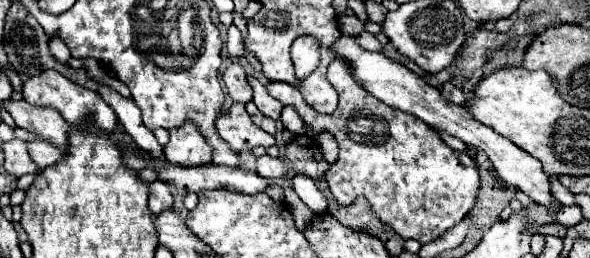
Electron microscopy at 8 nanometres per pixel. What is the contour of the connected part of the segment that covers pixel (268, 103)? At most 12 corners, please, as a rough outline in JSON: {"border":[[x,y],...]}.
{"border":[[248,76],[262,114],[278,120],[282,104],[268,94],[254,76]]}

